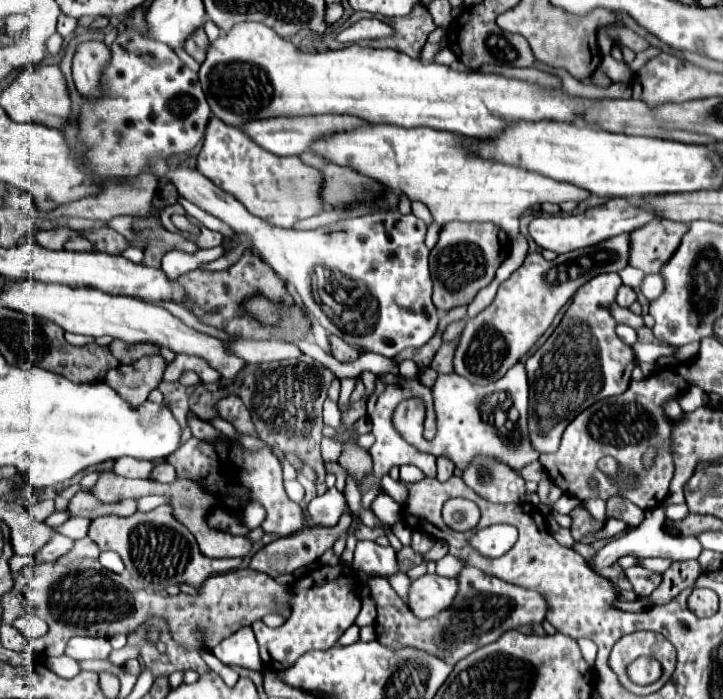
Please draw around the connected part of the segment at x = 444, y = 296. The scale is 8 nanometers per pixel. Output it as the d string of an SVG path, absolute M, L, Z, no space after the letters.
M447 223L429 257L435 307L439 311L449 311L459 305L469 305L479 289L493 281L497 267L509 253L509 245L511 241L507 233L503 233L495 223Z

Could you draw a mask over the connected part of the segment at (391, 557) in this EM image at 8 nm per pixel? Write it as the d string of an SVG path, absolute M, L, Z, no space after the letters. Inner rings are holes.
M357 541L355 569L367 571L367 573L379 573L381 577L397 573L399 567L395 559L395 549L381 547L375 541Z

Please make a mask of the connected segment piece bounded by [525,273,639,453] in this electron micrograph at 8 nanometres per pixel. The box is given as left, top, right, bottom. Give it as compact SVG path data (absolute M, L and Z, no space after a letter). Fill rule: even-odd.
M603 273L587 281L567 307L551 337L525 361L529 375L529 439L535 451L557 451L565 427L591 403L621 395L631 383L631 369L639 365L633 349L615 333L615 319L609 313L615 293L621 287L617 273Z

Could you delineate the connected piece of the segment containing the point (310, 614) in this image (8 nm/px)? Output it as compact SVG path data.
M323 565L317 571L309 571L309 575L297 581L291 589L291 617L283 627L271 629L263 621L253 625L265 667L271 669L273 663L279 663L279 667L287 669L309 649L329 649L337 643L361 611L361 599L353 593L353 575L355 573L343 565Z

